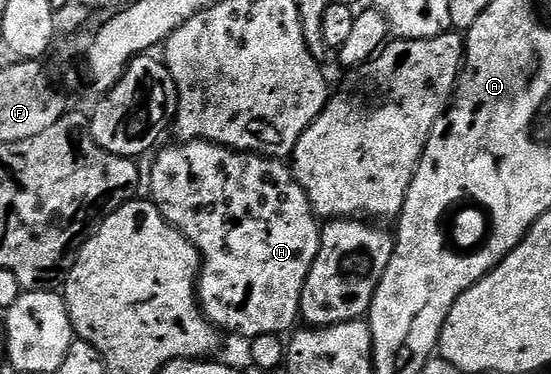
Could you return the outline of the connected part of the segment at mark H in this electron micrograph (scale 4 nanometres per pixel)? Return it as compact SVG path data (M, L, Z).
M204 139L181 141L176 145L178 147L167 148L151 163L154 189L151 202L201 254L197 302L205 318L218 332L230 331L233 335L242 335L245 341L260 335L284 336L285 331L292 332L299 323L303 285L321 244L322 224L309 204L307 193L280 159L251 155L248 151L230 151L228 147L207 143Z

